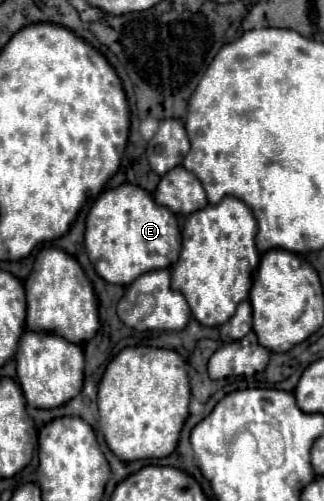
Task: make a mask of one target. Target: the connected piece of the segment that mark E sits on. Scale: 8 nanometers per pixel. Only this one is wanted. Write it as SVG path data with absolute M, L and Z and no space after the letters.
M124 183L98 195L86 217L84 243L94 269L104 281L130 285L142 273L172 267L178 261L180 229L174 213L158 205L146 189Z

